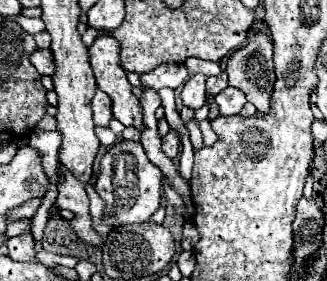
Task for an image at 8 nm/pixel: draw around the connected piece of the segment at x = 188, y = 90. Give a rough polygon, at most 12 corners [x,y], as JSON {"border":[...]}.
{"border":[[190,76],[182,88],[184,106],[206,104],[206,76]]}

